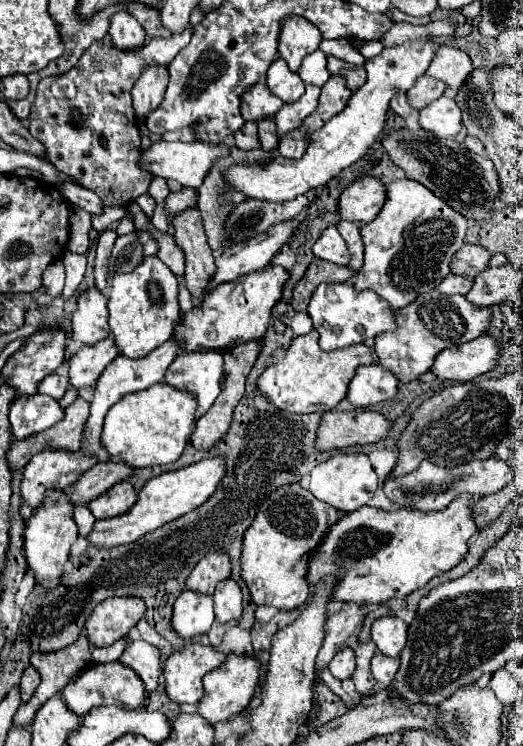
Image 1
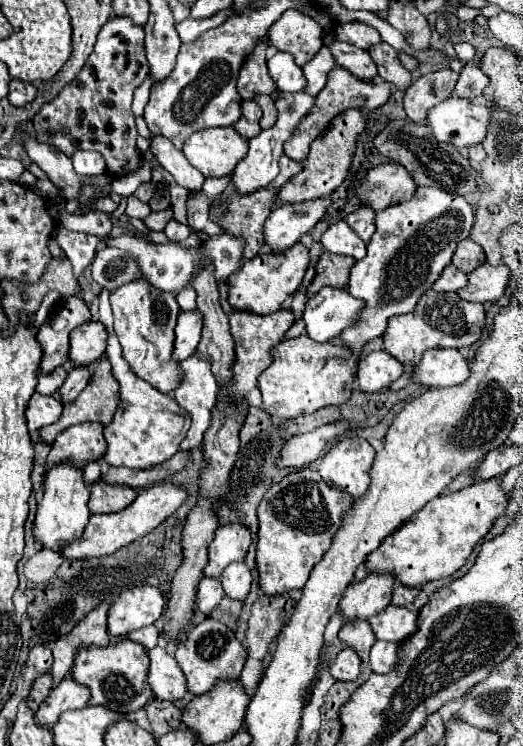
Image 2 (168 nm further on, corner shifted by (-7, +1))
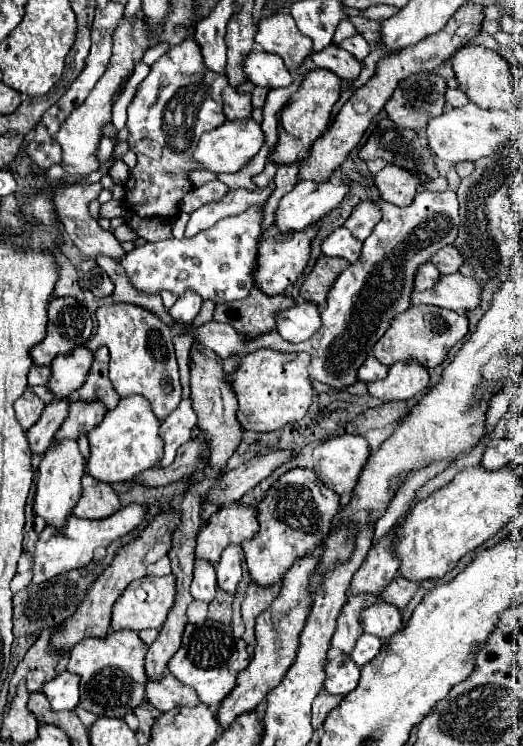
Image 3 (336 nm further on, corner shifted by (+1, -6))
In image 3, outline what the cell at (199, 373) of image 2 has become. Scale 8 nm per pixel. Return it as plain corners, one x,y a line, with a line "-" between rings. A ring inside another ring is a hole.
182,399
180,405
162,421
160,435
164,439
164,459
160,467
166,467
174,461
176,449
192,439
192,429
196,427
198,417
192,409
190,399

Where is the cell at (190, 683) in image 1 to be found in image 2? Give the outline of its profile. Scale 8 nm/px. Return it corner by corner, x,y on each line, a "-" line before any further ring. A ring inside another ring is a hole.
206,618
198,626
190,628
188,634
178,640
178,650
176,650
176,662
188,680
190,694
194,696
210,692
218,682
238,680
246,664
246,658
248,652
242,646
242,642
236,638
234,630
230,630
220,620
212,620
212,618

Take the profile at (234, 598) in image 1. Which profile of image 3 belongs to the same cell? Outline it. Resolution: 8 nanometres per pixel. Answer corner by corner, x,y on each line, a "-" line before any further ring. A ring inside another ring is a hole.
226,547
226,551
222,553
220,563
216,565
216,575
218,575
218,587
228,593
234,595
236,587
242,579
242,557
240,557
240,549
242,547

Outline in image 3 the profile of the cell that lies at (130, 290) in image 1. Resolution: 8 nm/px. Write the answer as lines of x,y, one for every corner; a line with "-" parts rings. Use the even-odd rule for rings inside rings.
110,303
96,311
98,329
86,341
86,347
110,349
110,381
120,397
134,393
144,395
152,403
154,415
162,421
180,403
178,363
174,357
172,331
152,311
132,303

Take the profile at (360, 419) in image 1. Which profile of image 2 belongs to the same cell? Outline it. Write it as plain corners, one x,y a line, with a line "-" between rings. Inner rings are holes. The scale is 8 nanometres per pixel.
336,422
336,424
326,424
326,426
320,426
312,432
306,432
306,434
298,434
298,436
292,436
282,452
280,452
280,458
276,460
278,466
284,466
284,468
302,468
302,466
308,466
310,462
314,462
316,458
320,458
322,450
324,450
324,444
340,434
344,434
348,430
348,422

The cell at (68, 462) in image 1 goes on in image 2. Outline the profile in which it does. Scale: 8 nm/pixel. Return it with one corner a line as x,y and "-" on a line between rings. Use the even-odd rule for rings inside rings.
74,424
66,428
54,440
52,452
48,456
48,468
64,460
74,460
78,466
86,466
90,460
100,460
106,452
102,430
102,424

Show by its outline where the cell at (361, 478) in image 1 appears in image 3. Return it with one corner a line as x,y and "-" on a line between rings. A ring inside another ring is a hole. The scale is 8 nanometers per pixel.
332,437
314,449
314,473
338,495
350,495
358,481
358,471
364,467
368,455
370,449
364,437

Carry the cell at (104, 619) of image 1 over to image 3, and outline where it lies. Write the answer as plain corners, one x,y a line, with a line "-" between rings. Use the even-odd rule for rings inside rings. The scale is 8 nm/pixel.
174,575
166,577
144,577
126,587
126,591
116,599
114,609
112,609
112,631
122,631
122,629
160,629
162,623
166,621
168,609
174,603
176,595
176,579

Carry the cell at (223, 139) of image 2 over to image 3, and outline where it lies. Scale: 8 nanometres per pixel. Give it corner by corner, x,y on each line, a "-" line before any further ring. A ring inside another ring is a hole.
242,119
234,123
226,121
222,127
216,127
214,131
208,131
200,137
196,151
194,151
194,161
216,175
218,173
236,173
260,151
262,139
264,139
264,133
254,119

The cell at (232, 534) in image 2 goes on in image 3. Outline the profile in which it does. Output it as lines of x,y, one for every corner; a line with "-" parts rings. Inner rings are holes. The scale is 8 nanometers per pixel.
232,503
230,507
222,507
220,511
216,511
210,517
208,525
202,529
202,535
198,535
196,557
216,565
228,545
242,545
244,541
250,541
256,533
256,509

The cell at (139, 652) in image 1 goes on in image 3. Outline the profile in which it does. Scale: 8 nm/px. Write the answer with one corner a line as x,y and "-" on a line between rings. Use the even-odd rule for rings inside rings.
166,671
160,679
148,679
146,697
162,713
176,707
196,707
200,703
194,689
180,683
170,671

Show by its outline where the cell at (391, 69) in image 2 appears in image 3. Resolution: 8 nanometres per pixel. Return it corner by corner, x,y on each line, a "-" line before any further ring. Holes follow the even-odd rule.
354,35
354,37
346,39
346,41
342,41
338,47
342,47
342,49
350,51
358,61
364,61
364,59
366,59
366,55
370,53
370,45
366,43
366,39
364,39
362,35

